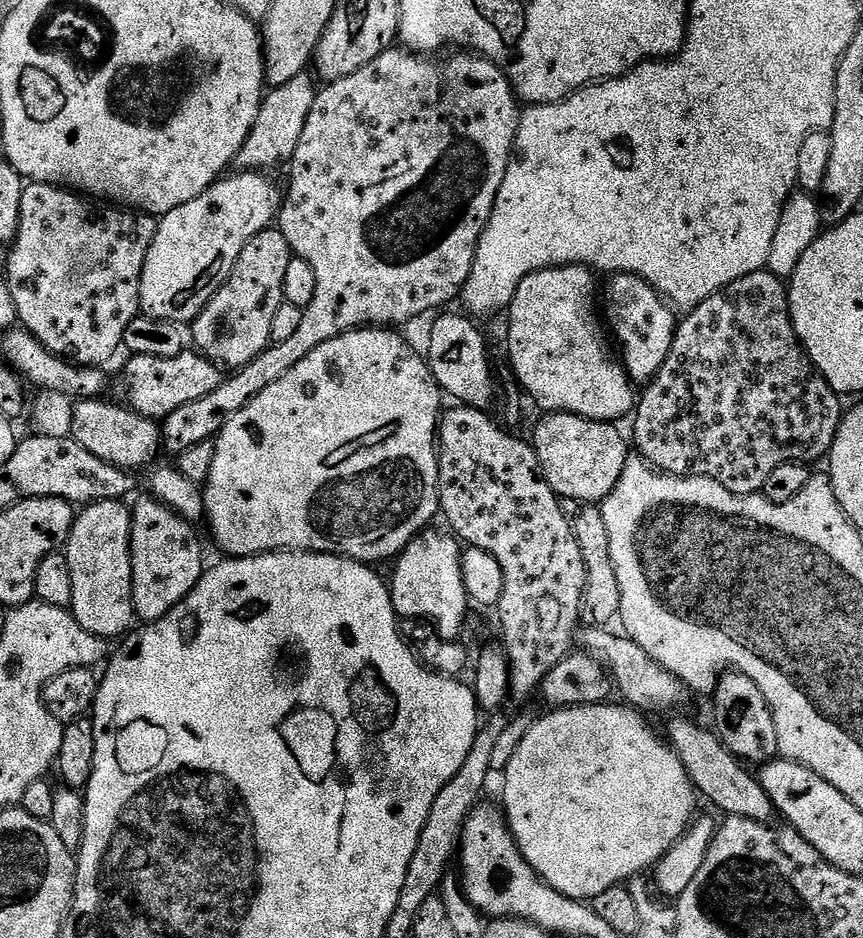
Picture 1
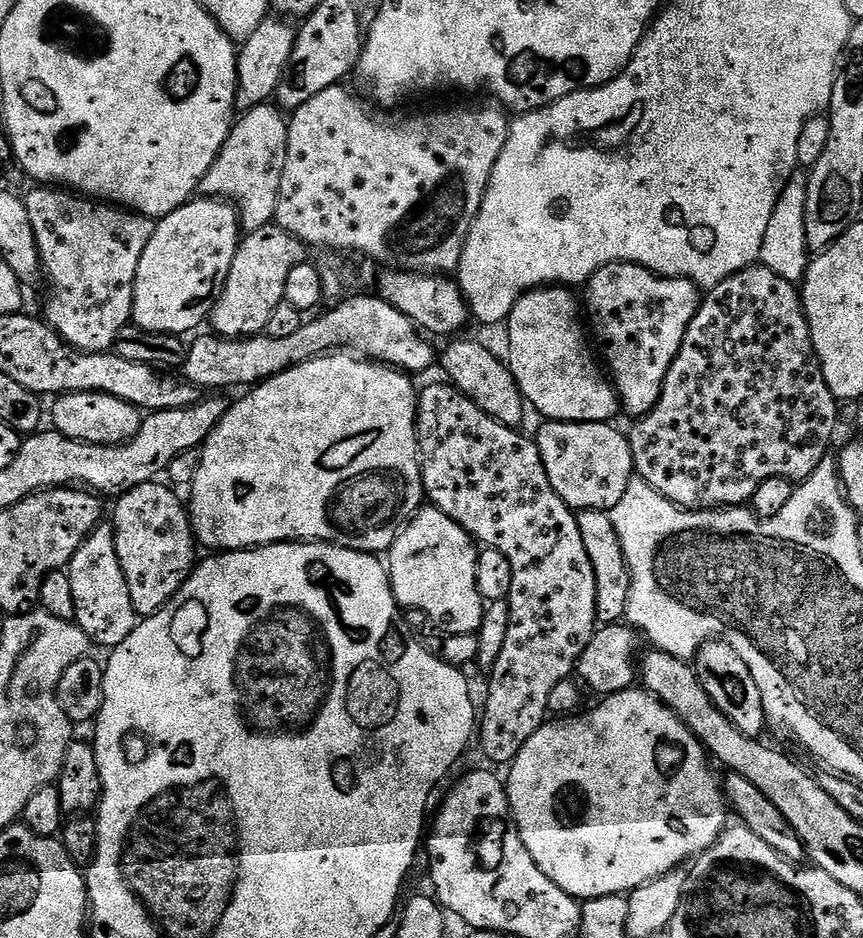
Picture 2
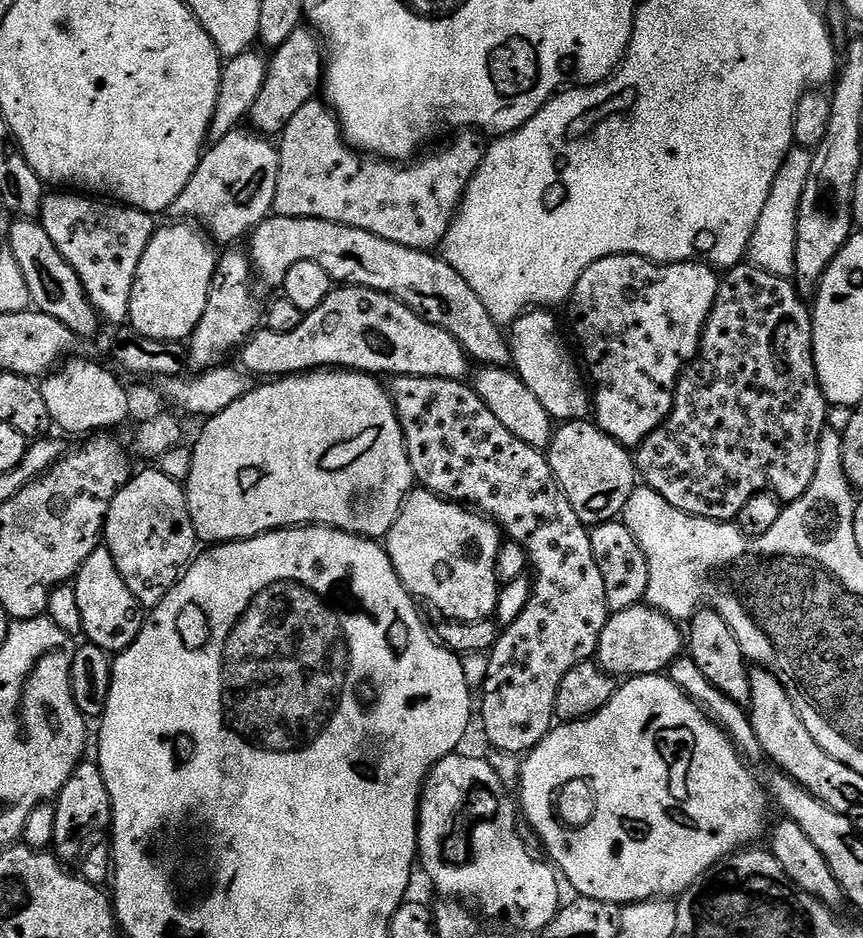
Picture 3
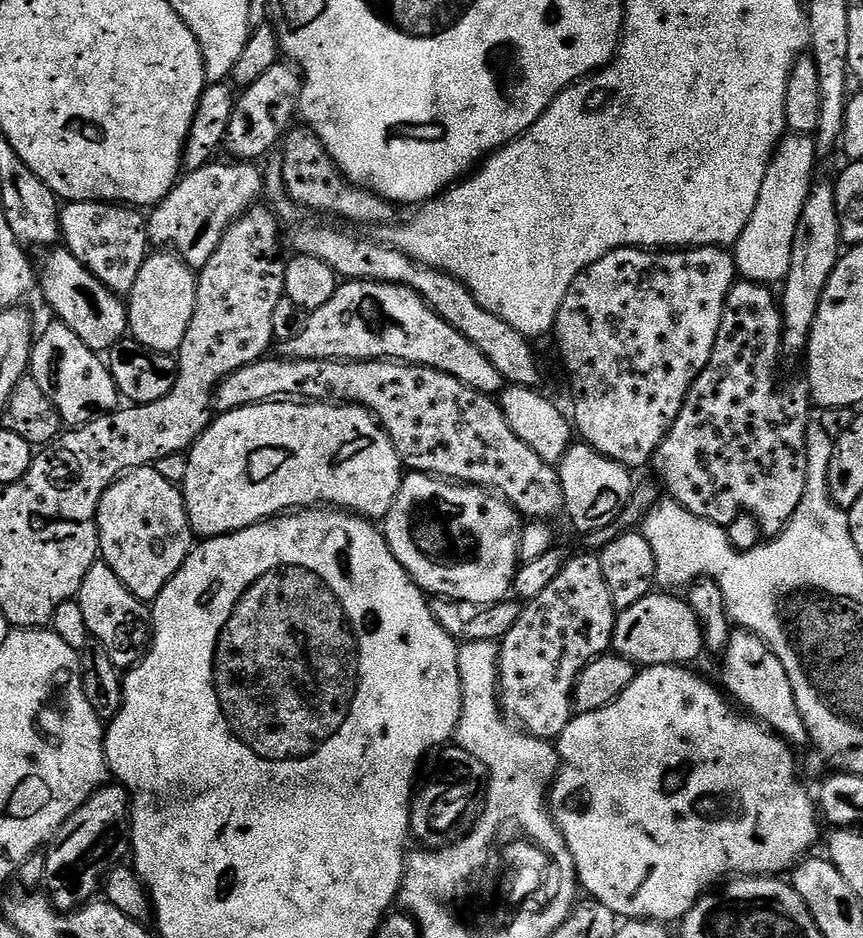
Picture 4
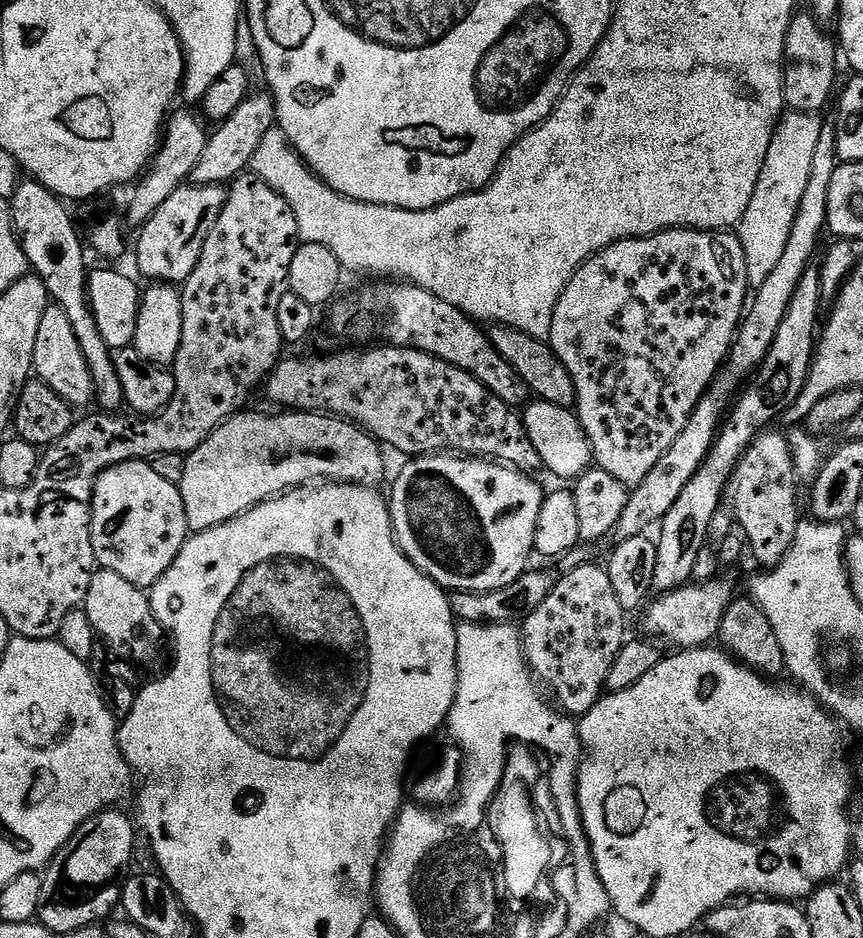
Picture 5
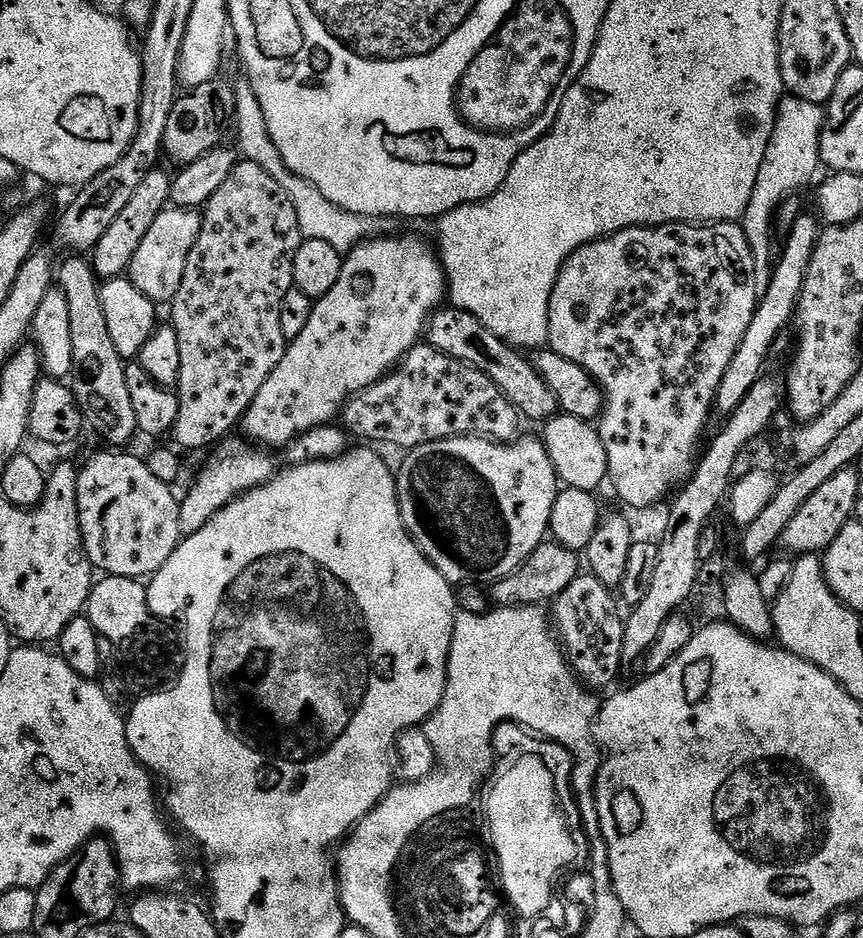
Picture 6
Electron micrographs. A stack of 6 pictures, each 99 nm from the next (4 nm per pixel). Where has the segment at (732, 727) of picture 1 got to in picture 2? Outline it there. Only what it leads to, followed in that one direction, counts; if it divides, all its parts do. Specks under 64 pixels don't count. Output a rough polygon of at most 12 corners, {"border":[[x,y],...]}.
{"border":[[705,641],[694,667],[706,694],[748,737],[768,726],[742,656]]}

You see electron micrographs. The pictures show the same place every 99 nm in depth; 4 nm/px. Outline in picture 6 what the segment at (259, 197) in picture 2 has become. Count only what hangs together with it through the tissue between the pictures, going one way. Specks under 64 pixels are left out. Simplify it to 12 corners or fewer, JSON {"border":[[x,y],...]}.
{"border":[[169,206],[127,275],[157,305],[182,286],[204,221]]}

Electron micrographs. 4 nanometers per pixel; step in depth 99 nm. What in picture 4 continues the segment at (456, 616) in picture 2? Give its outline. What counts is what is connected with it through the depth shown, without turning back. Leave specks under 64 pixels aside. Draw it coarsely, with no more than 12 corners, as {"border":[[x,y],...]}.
{"border":[[409,471],[382,521],[433,597],[509,599],[522,517]]}

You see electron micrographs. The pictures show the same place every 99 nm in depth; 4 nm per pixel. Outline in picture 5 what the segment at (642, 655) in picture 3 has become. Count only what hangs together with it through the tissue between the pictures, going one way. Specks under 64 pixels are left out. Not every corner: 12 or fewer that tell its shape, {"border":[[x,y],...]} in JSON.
{"border":[[739,571],[655,597],[652,638],[707,647],[737,597]]}

